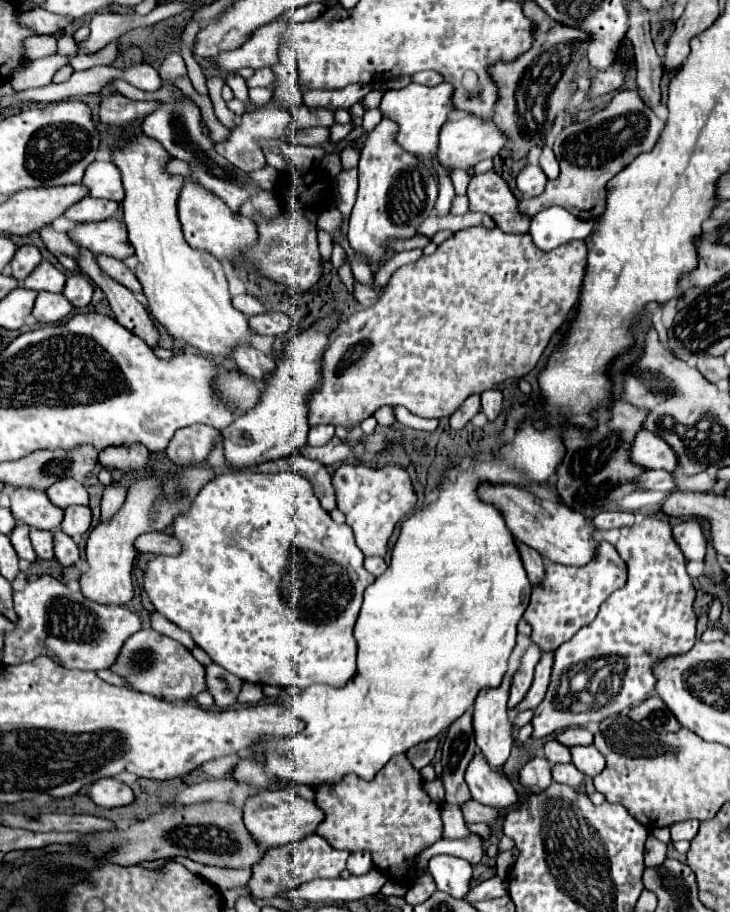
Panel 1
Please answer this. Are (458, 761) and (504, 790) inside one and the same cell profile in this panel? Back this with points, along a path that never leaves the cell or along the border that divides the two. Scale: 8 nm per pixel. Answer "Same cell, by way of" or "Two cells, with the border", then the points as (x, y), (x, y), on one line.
Two cells, with the border (471, 798), (470, 788), (465, 780), (465, 772), (471, 760), (477, 754), (478, 749)

